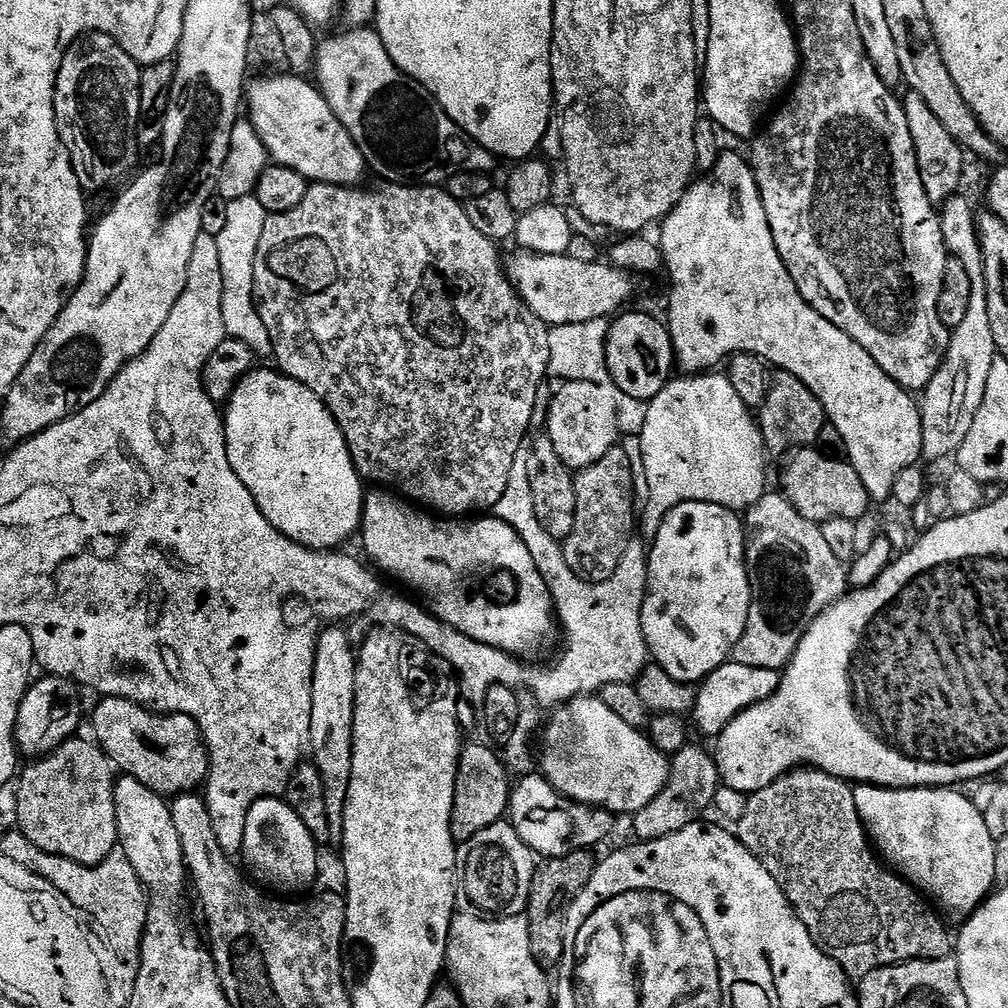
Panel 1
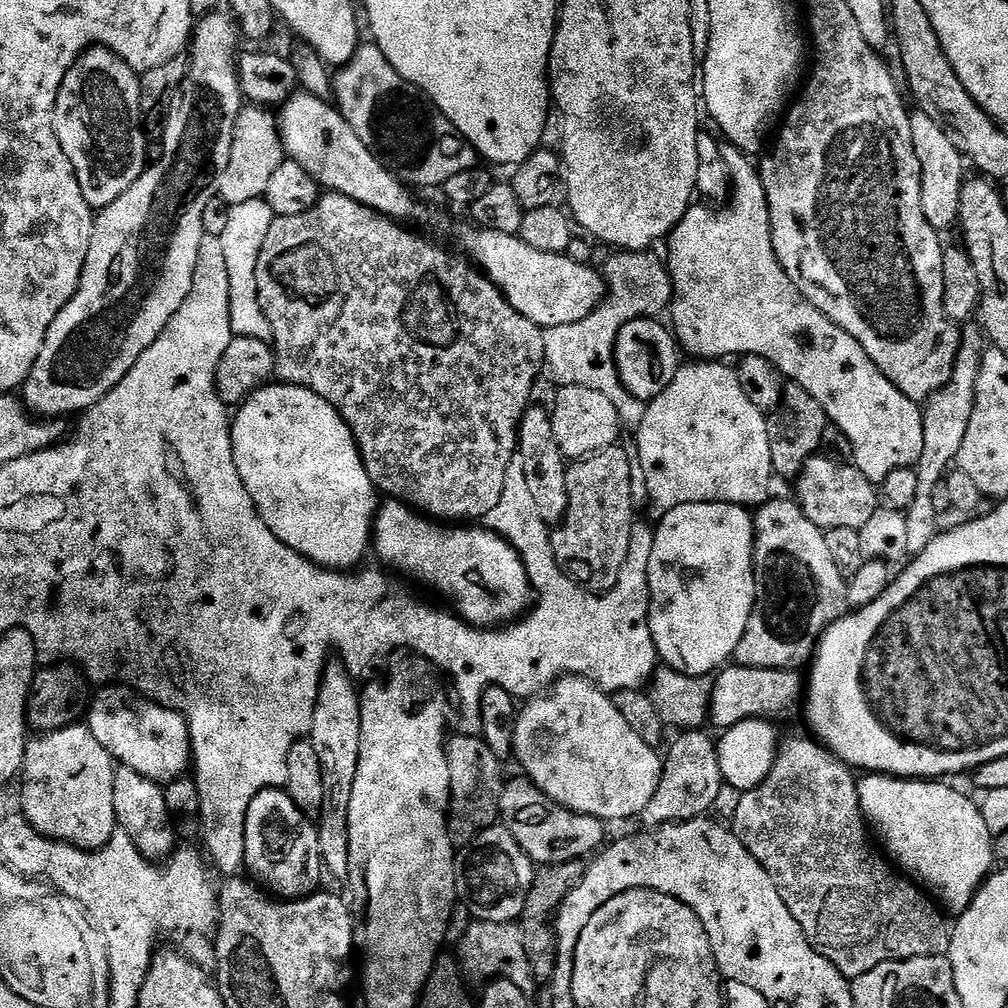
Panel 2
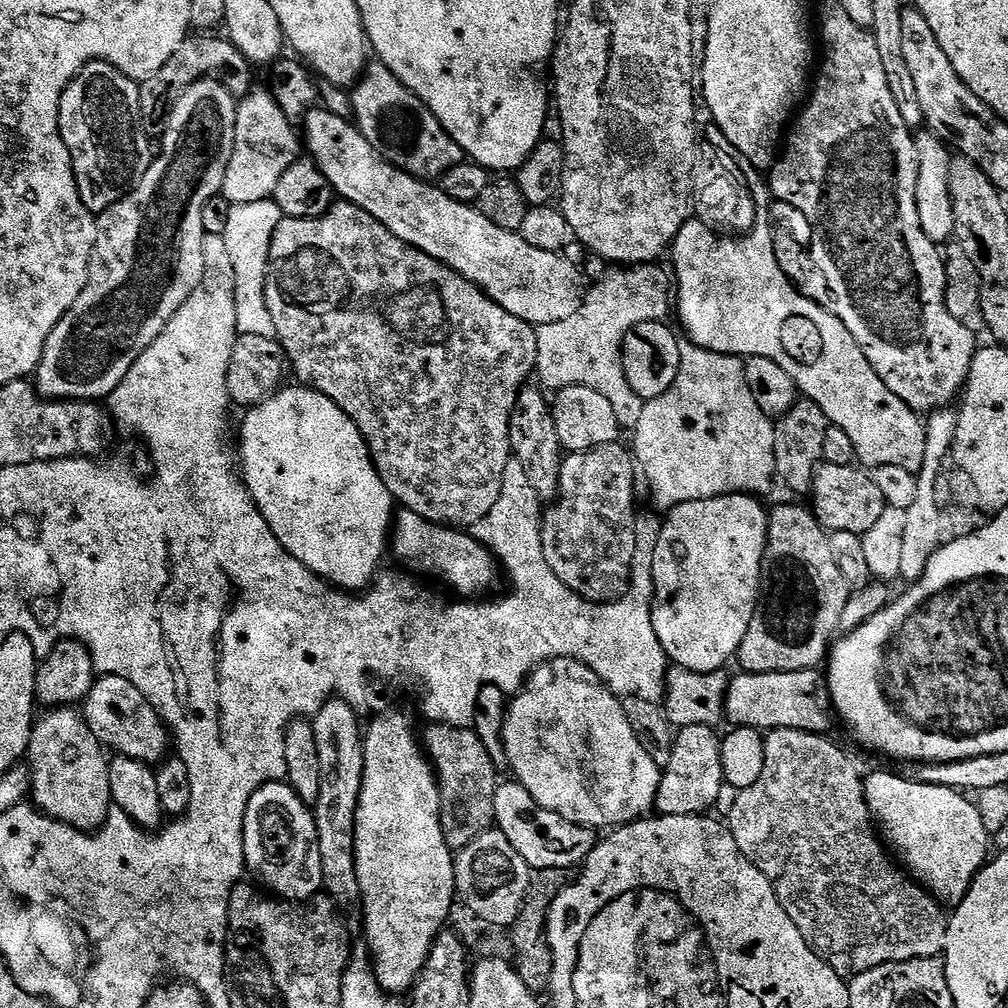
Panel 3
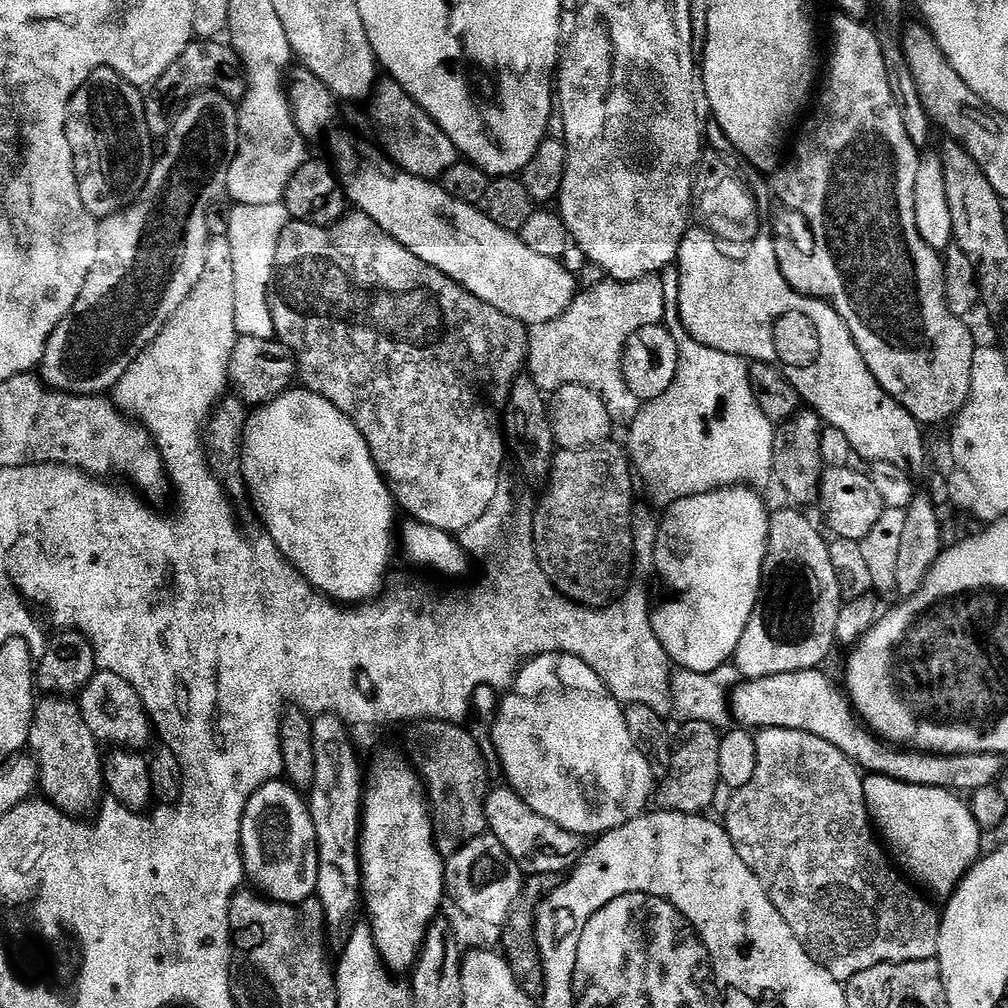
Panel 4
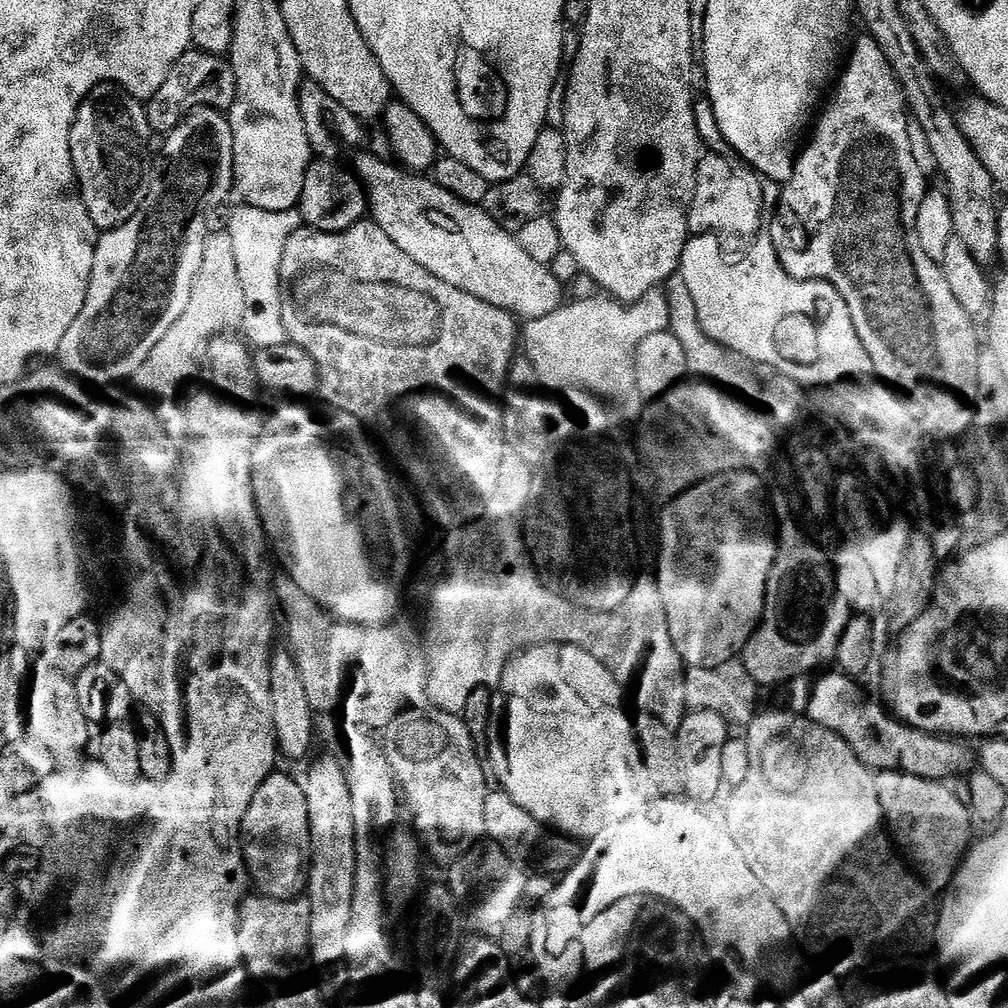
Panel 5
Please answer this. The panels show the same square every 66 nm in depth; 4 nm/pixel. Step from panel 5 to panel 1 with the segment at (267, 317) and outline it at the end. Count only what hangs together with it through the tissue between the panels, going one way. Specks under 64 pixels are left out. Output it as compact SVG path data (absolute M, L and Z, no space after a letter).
M255 194L227 201L224 225L215 233L218 242L218 262L222 262L222 322L225 333L238 342L246 342L257 356L272 356L270 330L266 330L256 309L254 299L254 258L258 254L258 242L266 227L269 212L258 202Z

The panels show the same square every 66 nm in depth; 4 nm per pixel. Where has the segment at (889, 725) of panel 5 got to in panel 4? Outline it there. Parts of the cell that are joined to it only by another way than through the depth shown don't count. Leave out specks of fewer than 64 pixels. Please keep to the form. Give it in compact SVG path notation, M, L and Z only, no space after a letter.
M820 668L798 670L790 674L774 674L770 678L744 680L732 695L732 718L748 730L786 728L802 730L838 746L865 773L889 776L904 784L946 788L957 794L973 794L980 787L995 785L1005 771L994 752L946 752L937 754L923 750L905 750L877 736L860 719L845 689L840 688Z

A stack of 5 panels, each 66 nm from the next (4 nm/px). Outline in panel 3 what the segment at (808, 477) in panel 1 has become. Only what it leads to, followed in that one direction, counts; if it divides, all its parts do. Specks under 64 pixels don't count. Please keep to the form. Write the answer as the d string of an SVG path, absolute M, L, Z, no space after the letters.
M825 462L816 470L810 493L811 507L820 525L829 533L845 532L864 536L866 530L871 530L878 523L878 518L882 518L886 507L882 490L878 490L867 471L859 470L864 471L853 465L838 466Z

